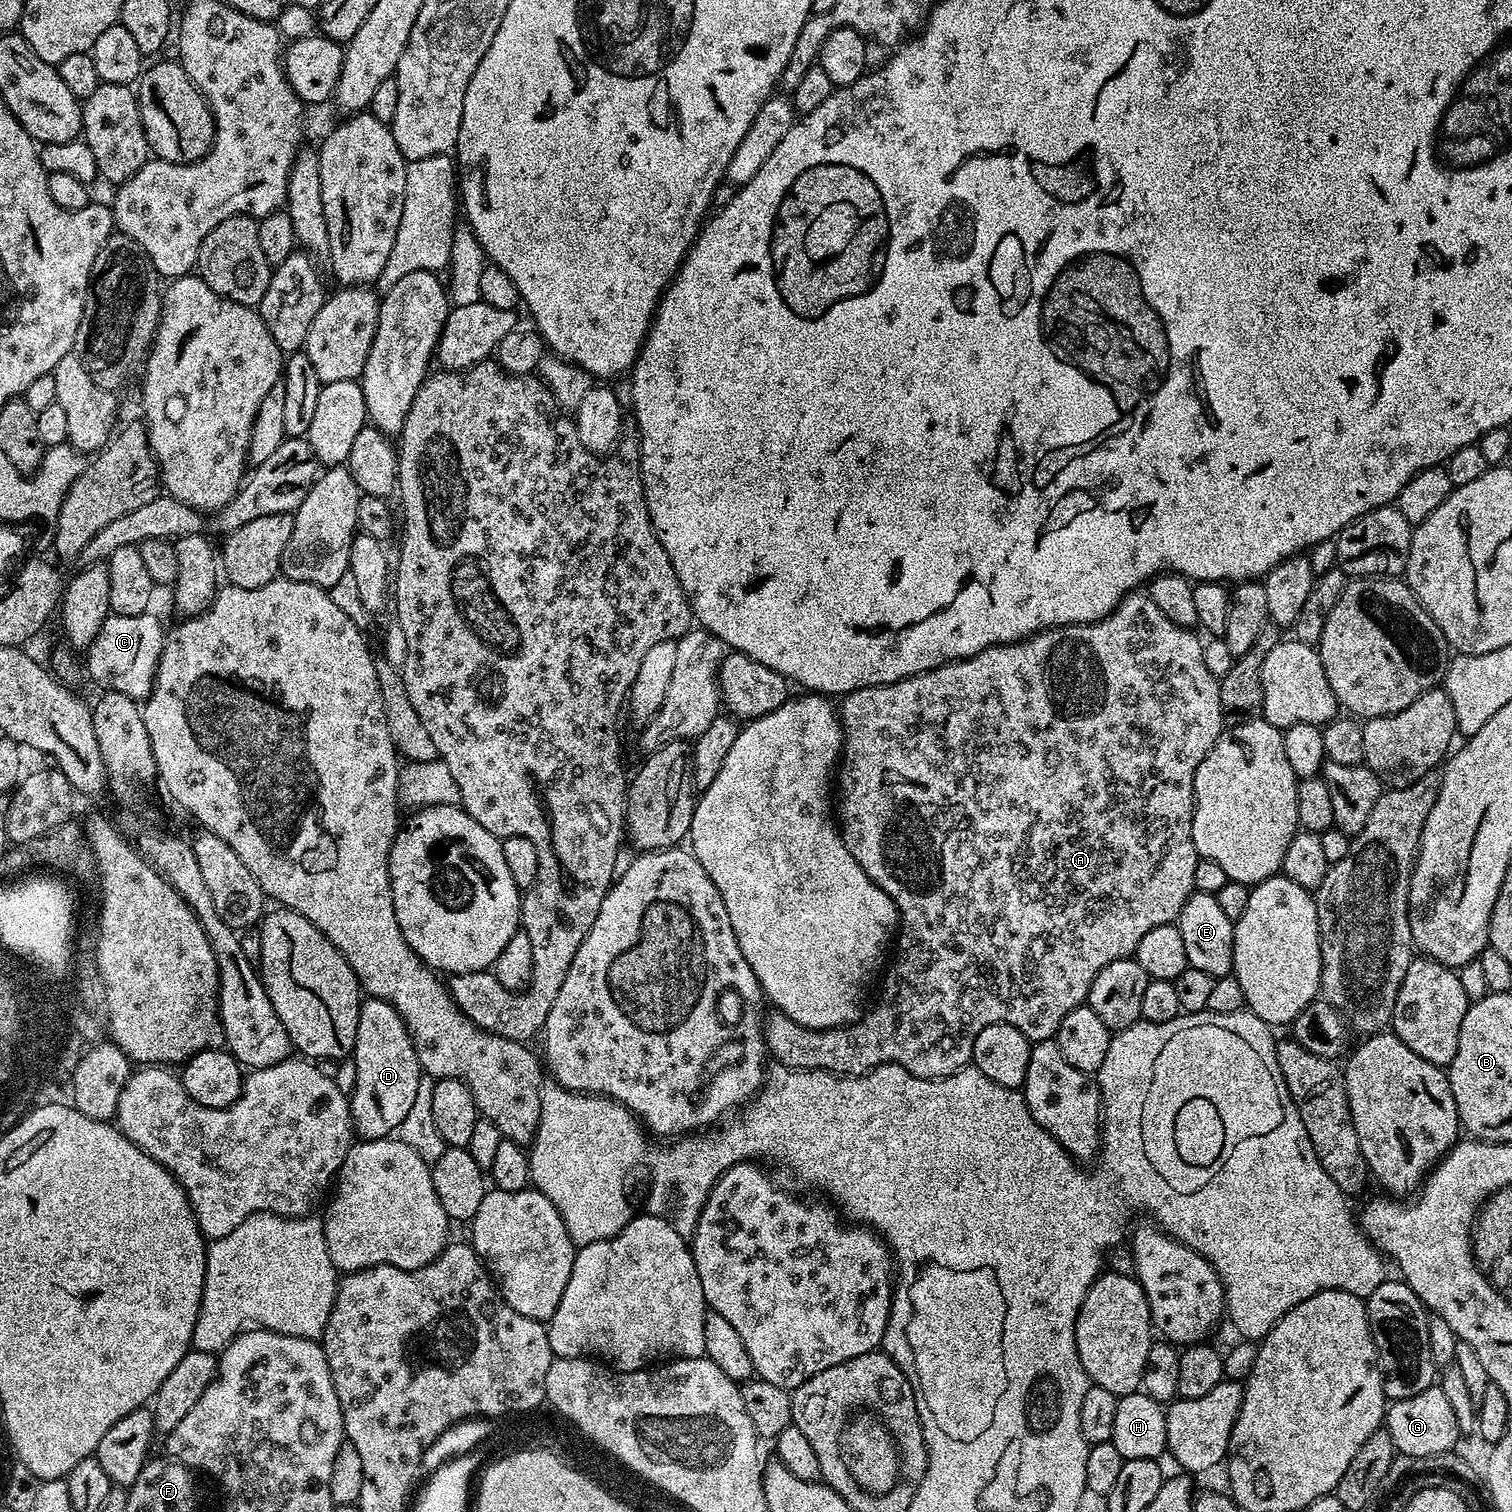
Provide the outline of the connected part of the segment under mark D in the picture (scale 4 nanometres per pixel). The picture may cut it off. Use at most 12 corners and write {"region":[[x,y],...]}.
{"region":[[365,999],[351,1058],[360,1140],[397,1131],[421,1074],[404,1019]]}

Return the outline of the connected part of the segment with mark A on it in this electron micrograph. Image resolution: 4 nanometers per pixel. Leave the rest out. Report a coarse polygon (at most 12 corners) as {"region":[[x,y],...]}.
{"region":[[1137,590],[847,693],[896,957],[781,1068],[1052,1040],[1194,891],[1225,731]]}

